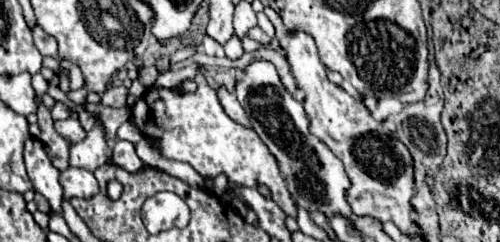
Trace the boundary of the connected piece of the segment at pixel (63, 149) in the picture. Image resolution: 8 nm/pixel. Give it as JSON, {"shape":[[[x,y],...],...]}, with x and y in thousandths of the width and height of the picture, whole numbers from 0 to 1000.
{"shape":[[[76,417],[76,525],[80,525],[80,591],[88,591],[88,624],[96,624],[96,649],[104,657],[104,682],[116,698],[132,698],[136,690],[136,583],[124,574],[104,517],[104,475],[92,450],[92,434],[84,417]]]}

